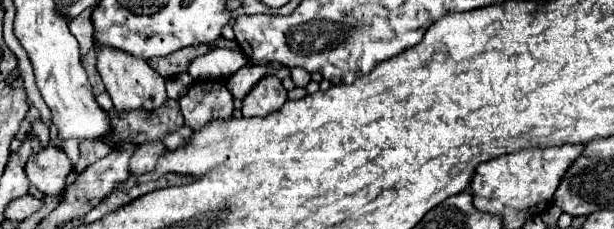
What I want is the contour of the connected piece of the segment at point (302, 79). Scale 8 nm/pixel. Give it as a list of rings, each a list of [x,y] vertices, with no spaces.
[[[291,68],[291,78],[293,78],[295,86],[305,88],[309,84],[309,80],[311,80],[311,74],[307,70],[303,70],[303,68]]]

